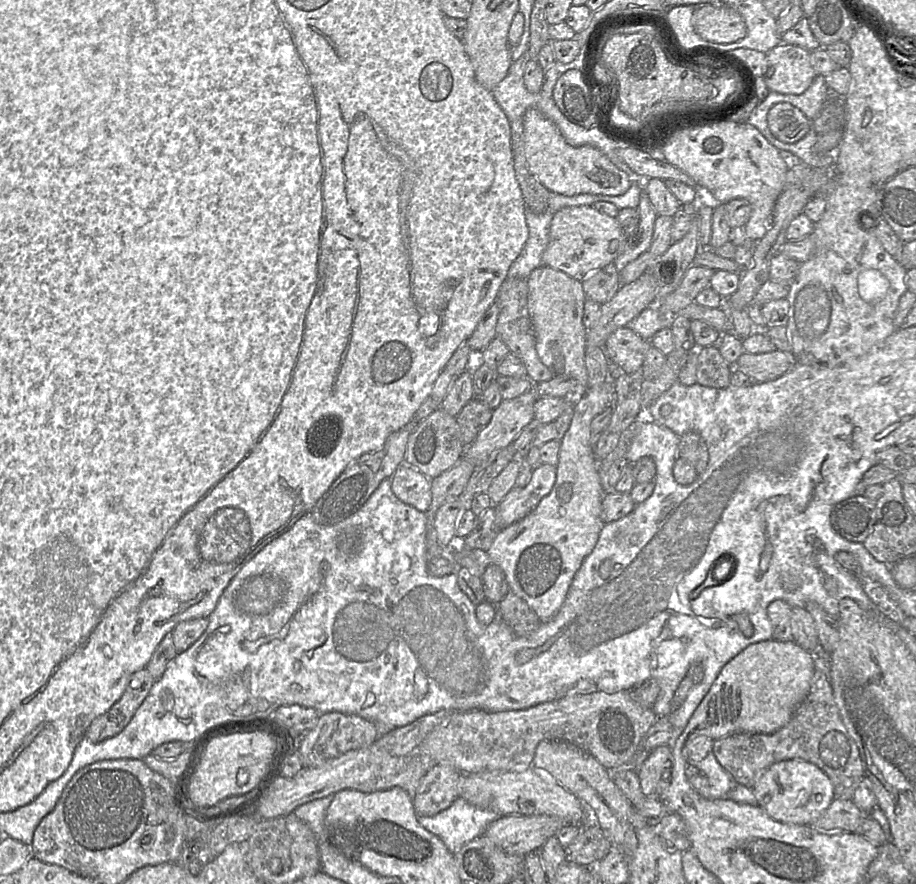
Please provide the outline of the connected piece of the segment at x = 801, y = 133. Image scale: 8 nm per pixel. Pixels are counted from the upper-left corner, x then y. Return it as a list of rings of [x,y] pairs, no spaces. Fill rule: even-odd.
[[[780,102],[769,110],[767,123],[774,137],[792,144],[809,133],[812,122],[799,108],[788,102]]]

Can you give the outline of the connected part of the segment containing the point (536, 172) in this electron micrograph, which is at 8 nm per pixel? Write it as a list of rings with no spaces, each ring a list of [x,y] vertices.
[[[528,108],[524,116],[523,151],[531,174],[548,190],[565,196],[596,194],[619,196],[625,194],[631,186],[629,176],[614,165],[599,149],[584,145],[573,147],[561,135],[557,126],[546,118],[538,109]]]

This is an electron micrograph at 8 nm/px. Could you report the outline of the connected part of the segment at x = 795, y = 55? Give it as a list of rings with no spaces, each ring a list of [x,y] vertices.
[[[780,43],[766,53],[764,81],[771,92],[800,95],[816,78],[810,52],[799,46]]]

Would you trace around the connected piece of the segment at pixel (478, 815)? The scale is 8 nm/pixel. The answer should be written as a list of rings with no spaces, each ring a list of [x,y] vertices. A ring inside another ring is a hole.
[[[458,797],[448,808],[433,816],[417,816],[418,824],[442,840],[451,853],[458,852],[468,842],[482,836],[487,827],[500,817],[491,810],[477,808]]]

